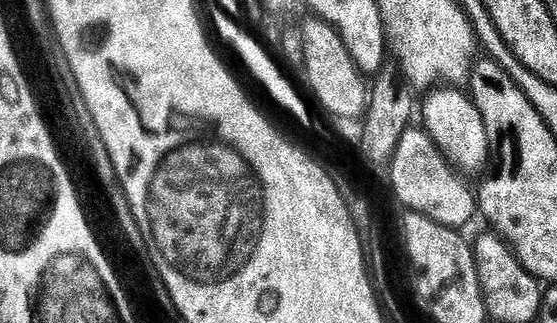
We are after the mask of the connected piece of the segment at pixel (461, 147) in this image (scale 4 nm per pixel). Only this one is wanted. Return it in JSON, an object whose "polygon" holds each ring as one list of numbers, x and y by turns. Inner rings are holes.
{"polygon":[[440,87,429,94,426,102,421,102,420,117,421,124,432,140,438,144,438,149,442,156,450,162,451,166,459,174,478,173,482,168,489,166,492,161,490,152,490,140,488,131,484,127,482,112,479,111,477,104,469,96,466,97,459,88]]}

